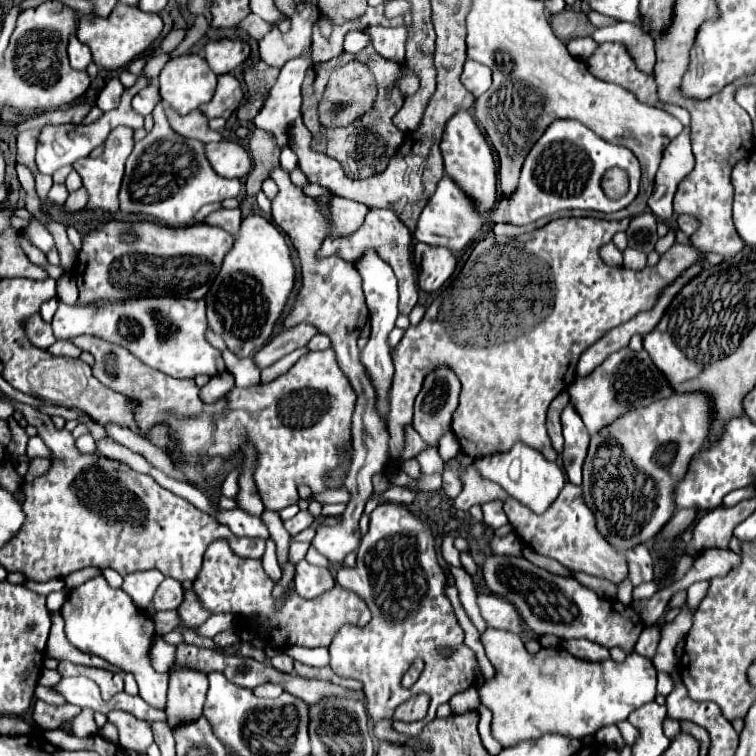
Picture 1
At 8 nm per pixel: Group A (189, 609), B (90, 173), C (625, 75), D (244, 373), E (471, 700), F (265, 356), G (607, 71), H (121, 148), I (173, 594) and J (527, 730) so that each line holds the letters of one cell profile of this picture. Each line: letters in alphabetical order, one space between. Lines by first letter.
A
B H
C G
D
E
F
I
J

